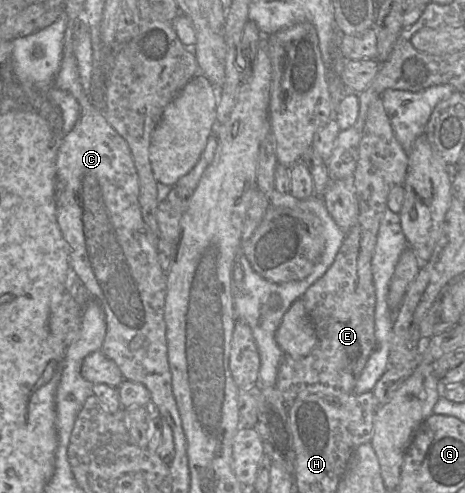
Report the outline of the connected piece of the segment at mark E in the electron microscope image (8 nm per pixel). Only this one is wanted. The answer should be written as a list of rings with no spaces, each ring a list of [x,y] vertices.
[[[379,95],[379,97],[372,102],[368,111],[365,128],[363,130],[363,136],[360,142],[359,160],[357,163],[355,173],[353,175],[353,182],[354,182],[356,195],[357,195],[358,203],[359,203],[359,216],[357,219],[357,222],[346,233],[343,243],[331,266],[328,268],[328,270],[325,272],[325,274],[322,277],[320,277],[311,286],[308,287],[304,295],[302,296],[305,310],[316,331],[316,344],[314,348],[312,349],[312,351],[305,357],[293,357],[291,355],[284,354],[284,357],[279,366],[276,387],[278,391],[280,392],[280,394],[282,395],[286,405],[291,404],[293,401],[295,401],[298,397],[302,395],[311,395],[311,394],[321,396],[332,402],[344,402],[346,396],[350,393],[353,393],[355,383],[357,379],[359,378],[362,370],[364,369],[368,359],[370,358],[375,346],[376,294],[375,294],[375,287],[373,283],[371,264],[372,264],[372,258],[373,258],[375,246],[377,243],[378,232],[379,232],[383,215],[387,209],[387,198],[388,198],[389,192],[391,191],[393,187],[404,184],[407,173],[408,173],[408,166],[409,166],[409,154],[403,149],[401,144],[398,142],[392,127],[391,119],[383,106],[381,95]]]

